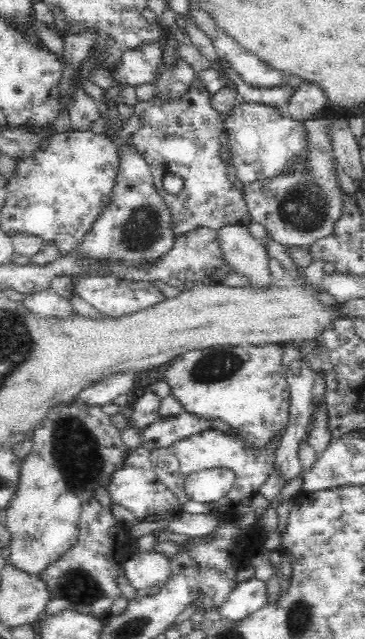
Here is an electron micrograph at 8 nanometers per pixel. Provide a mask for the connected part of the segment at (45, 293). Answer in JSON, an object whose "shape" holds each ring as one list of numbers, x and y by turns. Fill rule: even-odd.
{"shape":[[46,288,40,291,25,293,21,304,38,316,58,316,67,314,72,308,69,298,63,298,58,293]]}

